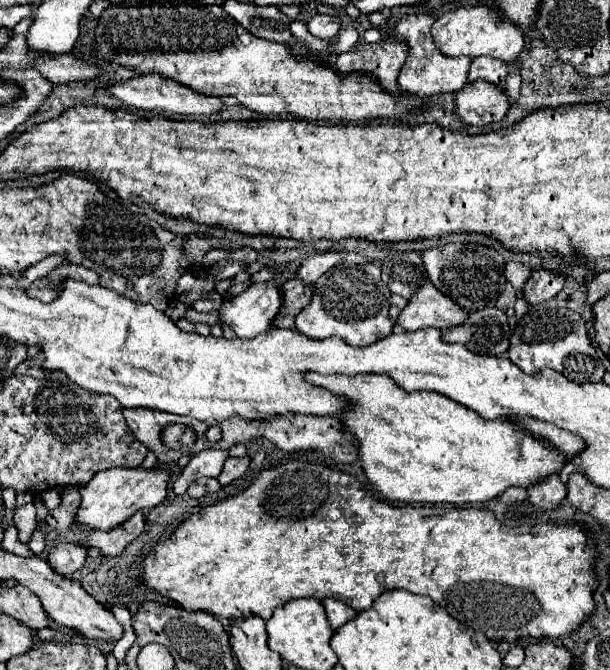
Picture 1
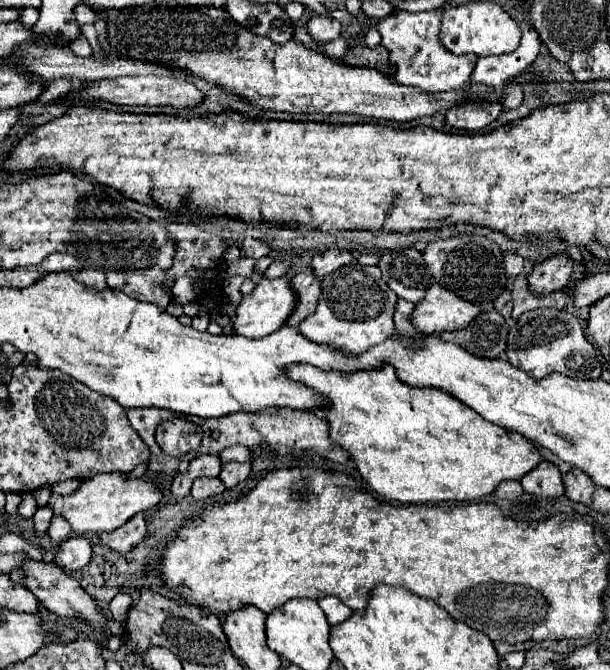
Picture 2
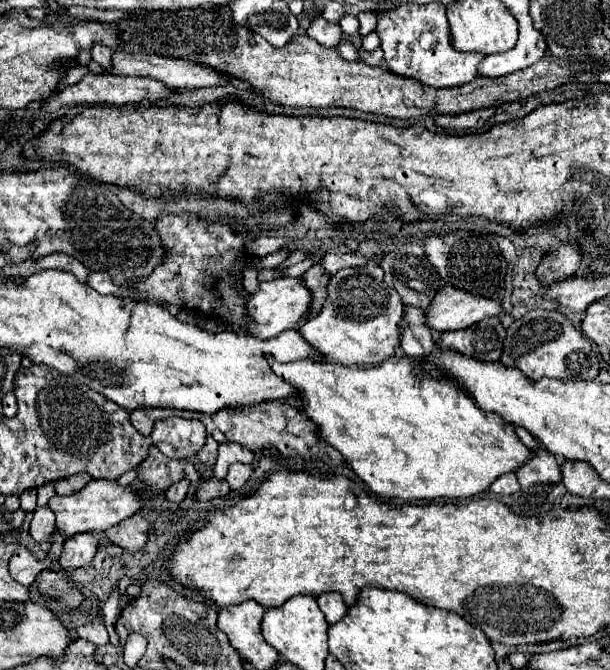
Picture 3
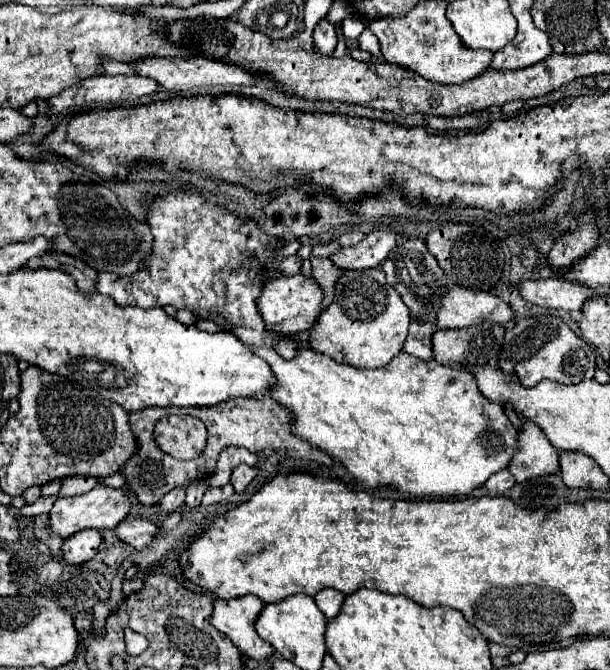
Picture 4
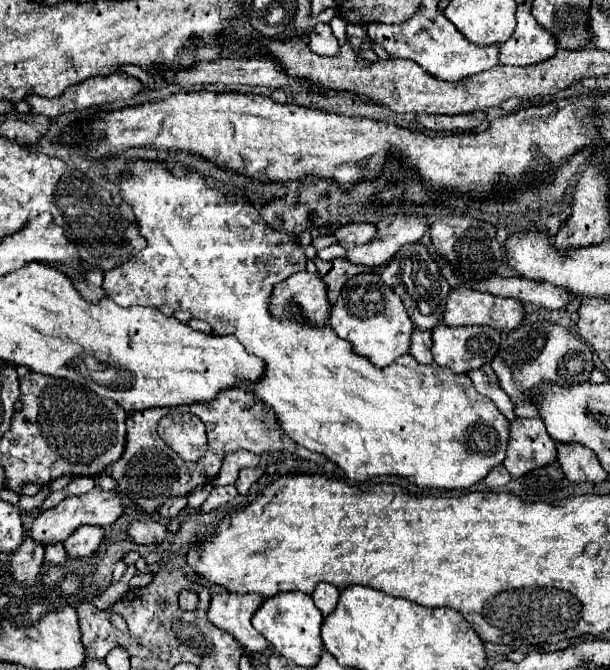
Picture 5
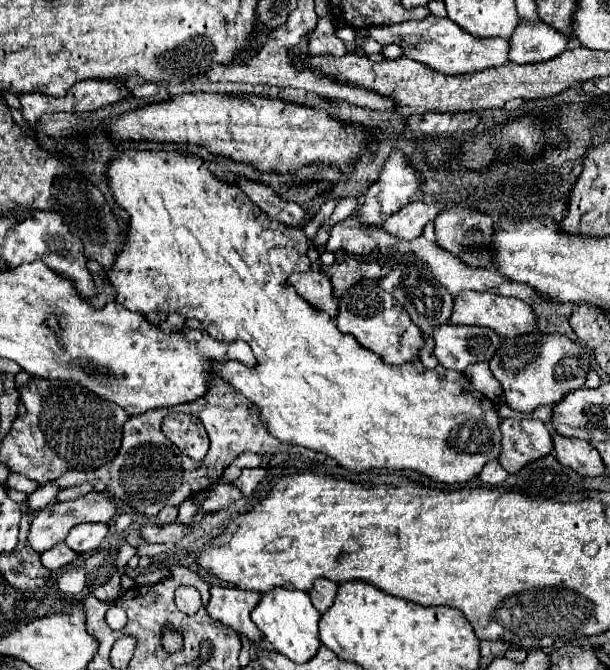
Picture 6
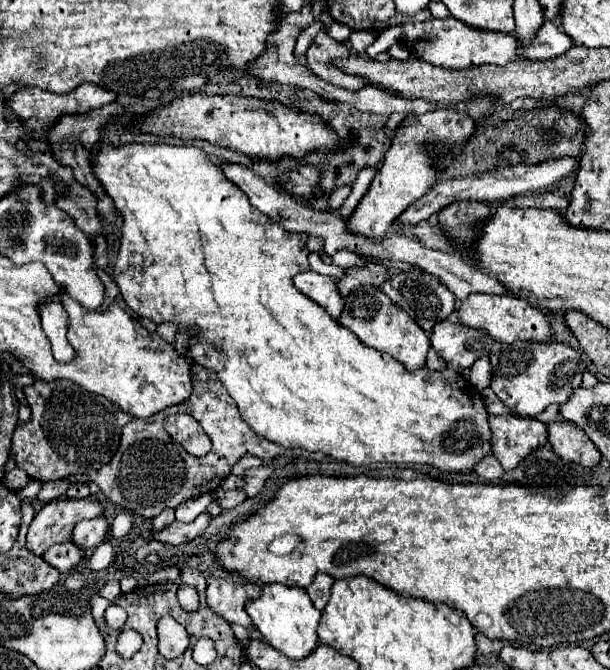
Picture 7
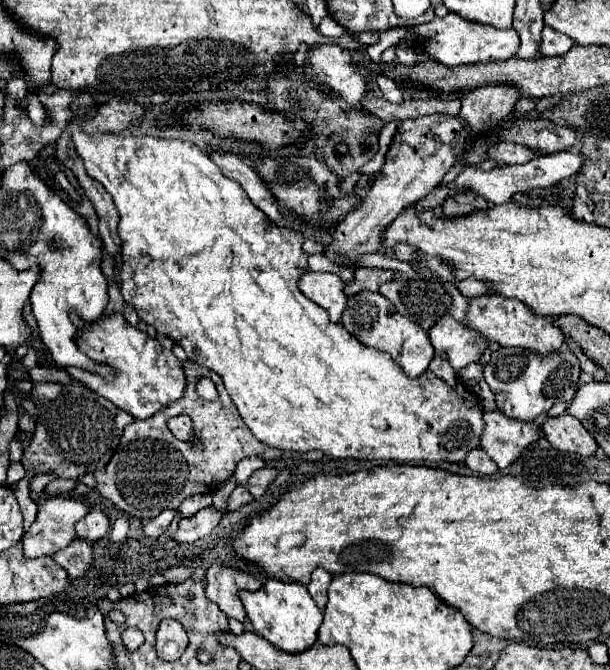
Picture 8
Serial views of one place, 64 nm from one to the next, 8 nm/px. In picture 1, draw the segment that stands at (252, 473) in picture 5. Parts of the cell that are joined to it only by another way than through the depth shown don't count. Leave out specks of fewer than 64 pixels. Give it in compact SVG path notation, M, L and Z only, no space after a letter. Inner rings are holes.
M230 456L230 458L226 458L224 468L222 468L220 476L218 476L218 482L220 482L222 486L230 484L232 480L240 478L240 476L246 472L248 464L250 464L250 458L248 458L248 456L242 456L242 458L232 458L232 456Z

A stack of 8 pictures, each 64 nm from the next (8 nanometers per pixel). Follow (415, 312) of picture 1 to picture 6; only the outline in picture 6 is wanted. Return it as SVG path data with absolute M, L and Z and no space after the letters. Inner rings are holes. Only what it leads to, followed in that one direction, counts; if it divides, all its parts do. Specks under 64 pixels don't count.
M466 290L454 296L454 308L450 314L450 322L468 324L468 326L486 326L486 328L492 328L502 338L514 338L514 336L520 336L536 328L536 316L524 300L504 298L504 296L490 294L490 292L472 292L472 290Z

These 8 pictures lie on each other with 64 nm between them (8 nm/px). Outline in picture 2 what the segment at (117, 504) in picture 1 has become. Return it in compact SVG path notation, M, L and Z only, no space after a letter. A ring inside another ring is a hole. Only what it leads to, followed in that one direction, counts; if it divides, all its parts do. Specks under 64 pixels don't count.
M108 472L108 474L96 474L90 480L84 480L80 488L70 496L52 494L48 506L52 508L54 514L60 514L70 522L72 532L98 534L98 532L112 532L114 528L120 528L134 514L156 506L162 500L162 496L164 496L162 486L148 476L134 478L122 472Z

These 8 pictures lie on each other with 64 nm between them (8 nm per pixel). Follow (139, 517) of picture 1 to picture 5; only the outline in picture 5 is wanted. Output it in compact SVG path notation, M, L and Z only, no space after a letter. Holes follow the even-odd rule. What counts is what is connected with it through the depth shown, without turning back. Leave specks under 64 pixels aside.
M132 522L128 526L128 536L136 544L154 544L154 542L172 542L174 534L168 532L158 522Z

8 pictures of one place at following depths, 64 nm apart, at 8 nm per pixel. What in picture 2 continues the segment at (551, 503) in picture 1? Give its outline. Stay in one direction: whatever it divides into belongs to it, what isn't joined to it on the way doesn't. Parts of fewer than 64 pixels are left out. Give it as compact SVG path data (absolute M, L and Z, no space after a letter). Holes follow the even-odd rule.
M552 462L540 464L540 468L536 472L528 472L528 476L524 476L524 480L520 480L520 482L522 482L524 492L528 492L532 496L558 498L564 494L564 482L562 482L560 470Z

